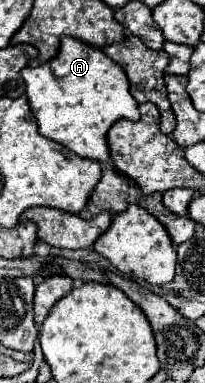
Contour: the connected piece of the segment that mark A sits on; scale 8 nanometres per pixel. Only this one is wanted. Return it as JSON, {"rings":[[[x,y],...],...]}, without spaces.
{"rings":[[[64,36],[60,40],[56,58],[34,68],[26,66],[20,76],[26,84],[26,96],[38,120],[40,134],[66,146],[80,158],[108,162],[110,150],[106,130],[122,118],[140,120],[138,102],[130,94],[124,70],[100,48],[88,46],[72,36]]]}

